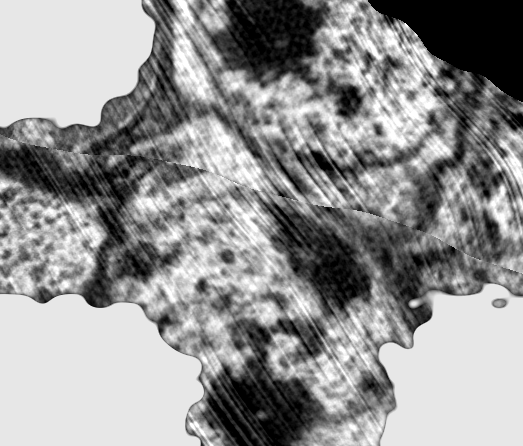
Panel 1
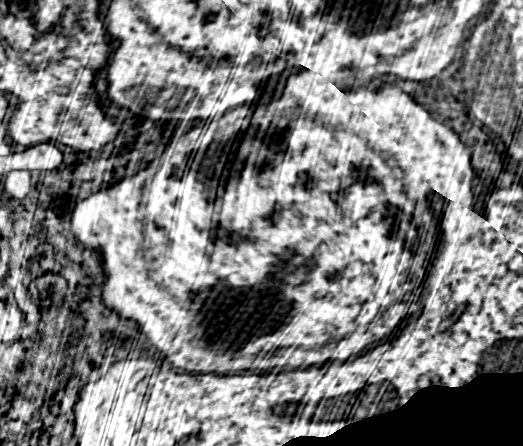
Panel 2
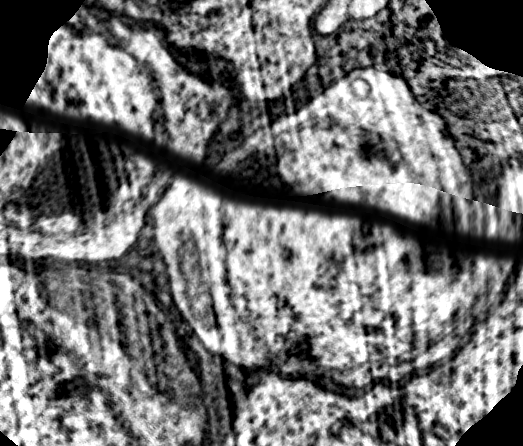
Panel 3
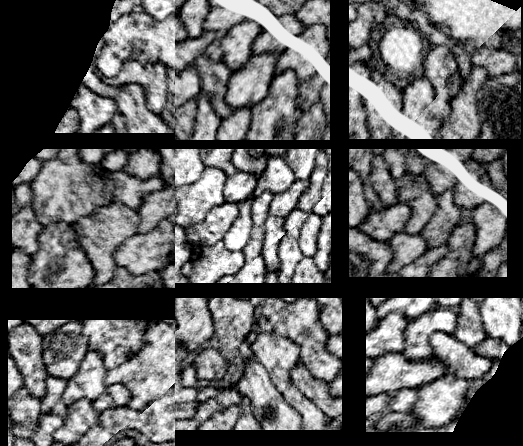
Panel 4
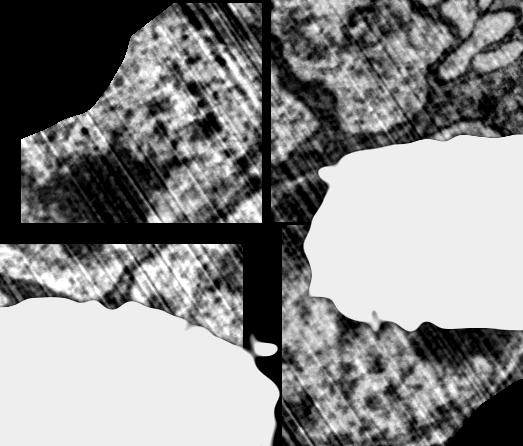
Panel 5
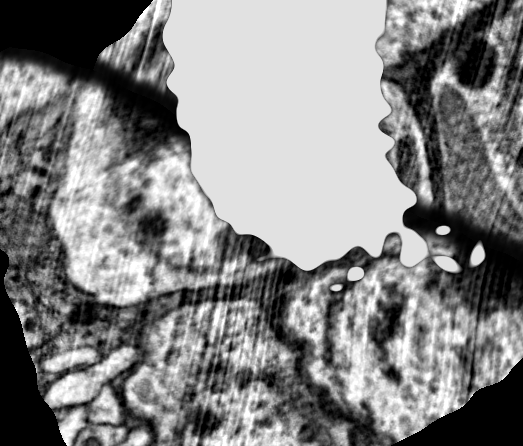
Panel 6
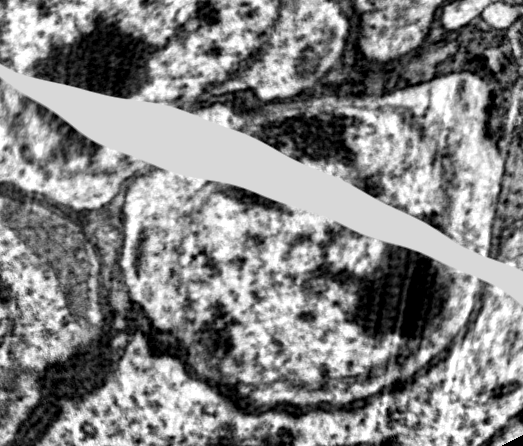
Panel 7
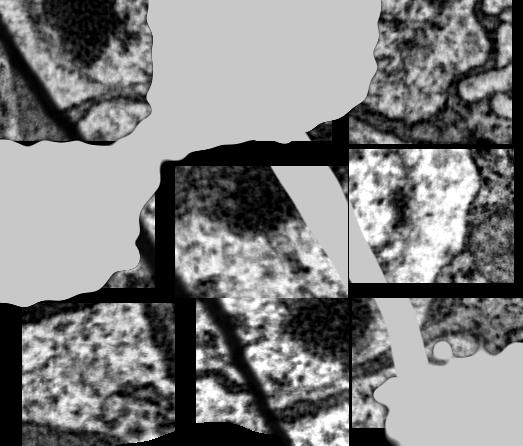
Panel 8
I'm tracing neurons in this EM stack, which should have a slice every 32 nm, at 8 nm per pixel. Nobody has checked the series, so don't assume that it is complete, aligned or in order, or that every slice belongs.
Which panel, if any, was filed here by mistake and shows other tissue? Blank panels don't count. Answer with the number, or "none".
4

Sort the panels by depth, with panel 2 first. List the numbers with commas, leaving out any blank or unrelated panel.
2, 7, 1, 3, 5, 8, 6

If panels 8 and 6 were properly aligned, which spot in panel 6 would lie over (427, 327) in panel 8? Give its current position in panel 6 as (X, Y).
(71, 103)

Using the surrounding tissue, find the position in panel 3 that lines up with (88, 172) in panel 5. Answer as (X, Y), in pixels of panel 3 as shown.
(51, 172)

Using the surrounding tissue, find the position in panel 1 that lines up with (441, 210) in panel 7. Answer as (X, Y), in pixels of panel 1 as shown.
(328, 411)

